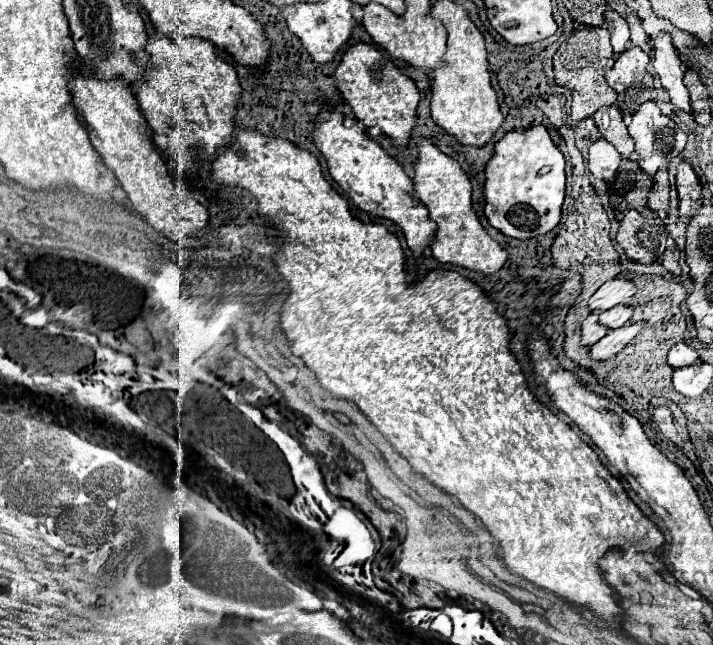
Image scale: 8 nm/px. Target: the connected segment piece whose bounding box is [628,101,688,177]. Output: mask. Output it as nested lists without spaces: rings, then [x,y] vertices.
[[[648,101],[644,103],[634,115],[632,115],[632,121],[630,121],[630,137],[634,139],[636,143],[636,153],[638,153],[638,165],[644,173],[652,175],[660,169],[668,169],[668,163],[678,157],[682,153],[682,149],[686,147],[686,133],[668,117],[664,117],[658,109],[658,105],[654,101]]]

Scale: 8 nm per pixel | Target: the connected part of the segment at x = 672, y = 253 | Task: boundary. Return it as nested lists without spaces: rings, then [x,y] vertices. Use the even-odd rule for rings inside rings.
[[[666,249],[666,251],[664,251],[664,255],[660,257],[660,265],[662,265],[662,267],[668,271],[668,273],[672,273],[674,277],[678,277],[678,275],[680,275],[678,257],[680,257],[678,249]]]

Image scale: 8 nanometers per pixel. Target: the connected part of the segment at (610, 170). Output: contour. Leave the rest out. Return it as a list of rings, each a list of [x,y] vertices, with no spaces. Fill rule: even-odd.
[[[606,139],[594,141],[588,149],[588,167],[596,179],[610,179],[616,173],[620,161],[620,153],[616,153],[614,145],[610,145]]]

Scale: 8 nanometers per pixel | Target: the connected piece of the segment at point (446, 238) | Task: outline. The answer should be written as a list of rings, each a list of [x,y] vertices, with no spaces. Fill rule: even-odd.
[[[418,141],[418,163],[414,165],[414,191],[416,197],[428,207],[430,219],[436,221],[438,231],[432,243],[432,255],[440,263],[452,263],[484,275],[500,271],[508,253],[484,231],[472,207],[472,185],[456,159],[440,153],[430,141]]]

